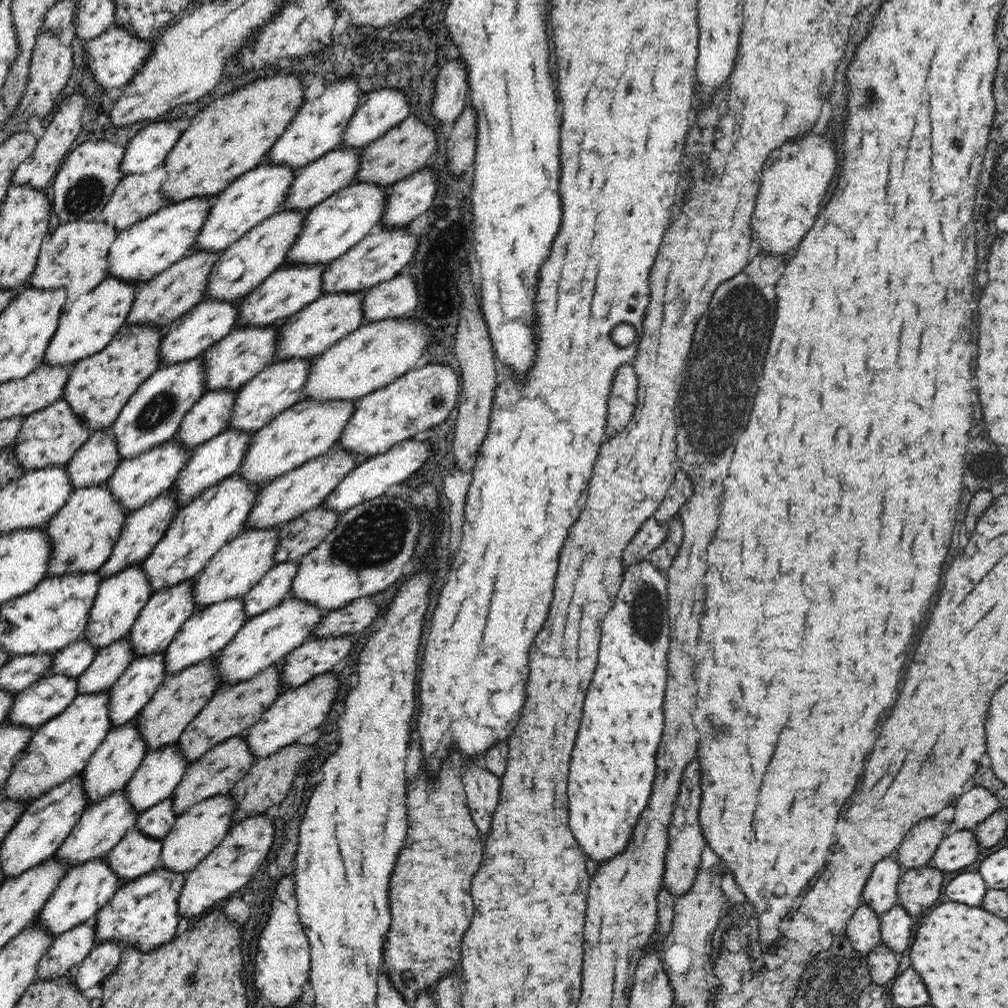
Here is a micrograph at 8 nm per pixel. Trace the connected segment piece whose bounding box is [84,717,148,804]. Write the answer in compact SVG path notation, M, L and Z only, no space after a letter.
M137 717L120 726L113 727L84 768L84 787L88 793L88 804L108 796L108 793L113 790L126 786L138 770L138 766L144 760L147 751L148 743L140 731L140 723L138 723Z

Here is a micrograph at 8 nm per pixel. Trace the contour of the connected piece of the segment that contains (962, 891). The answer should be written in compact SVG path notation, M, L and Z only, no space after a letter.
M963 872L955 876L946 886L945 896L957 903L968 904L968 906L981 907L982 900L986 896L984 877L978 872Z

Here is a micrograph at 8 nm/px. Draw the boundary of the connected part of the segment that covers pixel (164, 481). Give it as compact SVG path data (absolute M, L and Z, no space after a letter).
M173 437L171 440L166 440L158 446L141 452L138 456L123 459L118 464L116 472L108 480L110 491L114 493L115 498L125 507L127 512L138 510L148 502L156 500L160 494L174 485L176 478L180 476L180 472L184 470L184 466L192 458L192 454L194 454L194 448L188 447L179 438Z

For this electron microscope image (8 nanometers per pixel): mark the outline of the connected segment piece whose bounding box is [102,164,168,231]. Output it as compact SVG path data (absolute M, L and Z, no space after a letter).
M164 164L147 174L127 174L104 206L102 221L114 223L121 231L160 210L168 203L168 197L162 191L166 180L168 173Z

